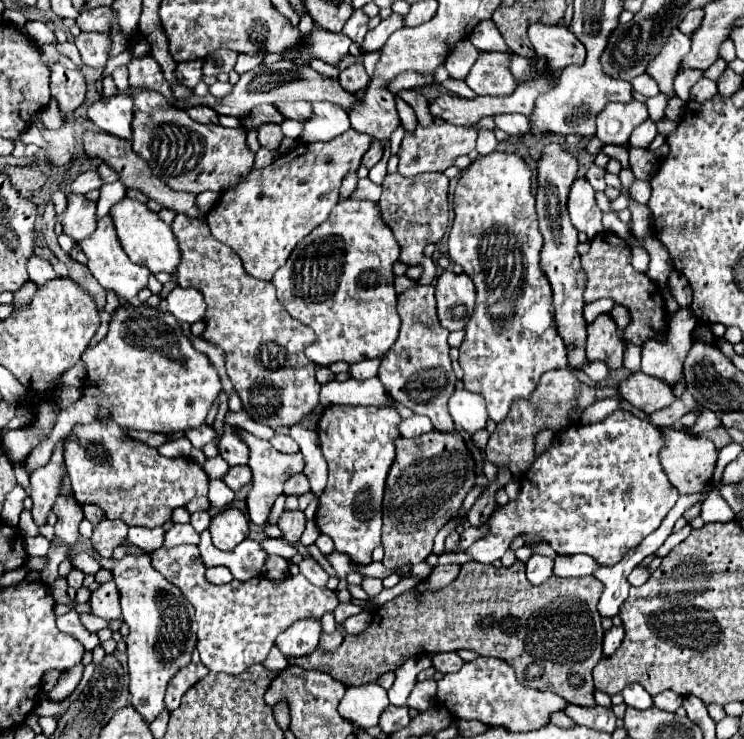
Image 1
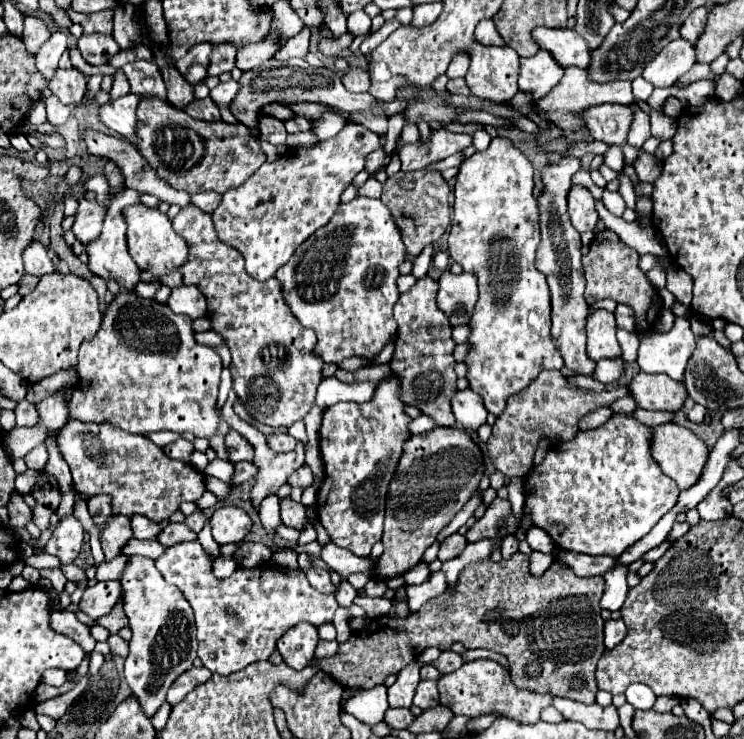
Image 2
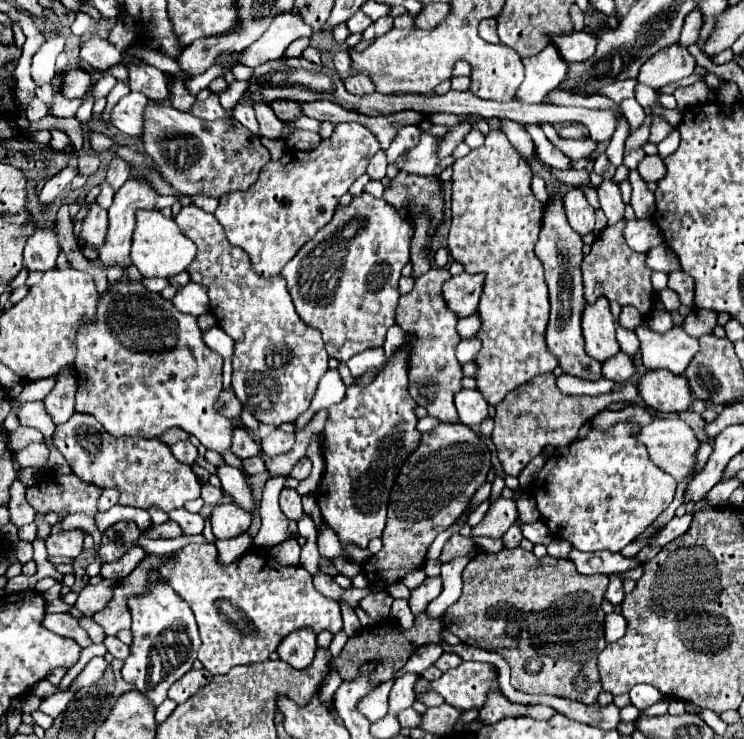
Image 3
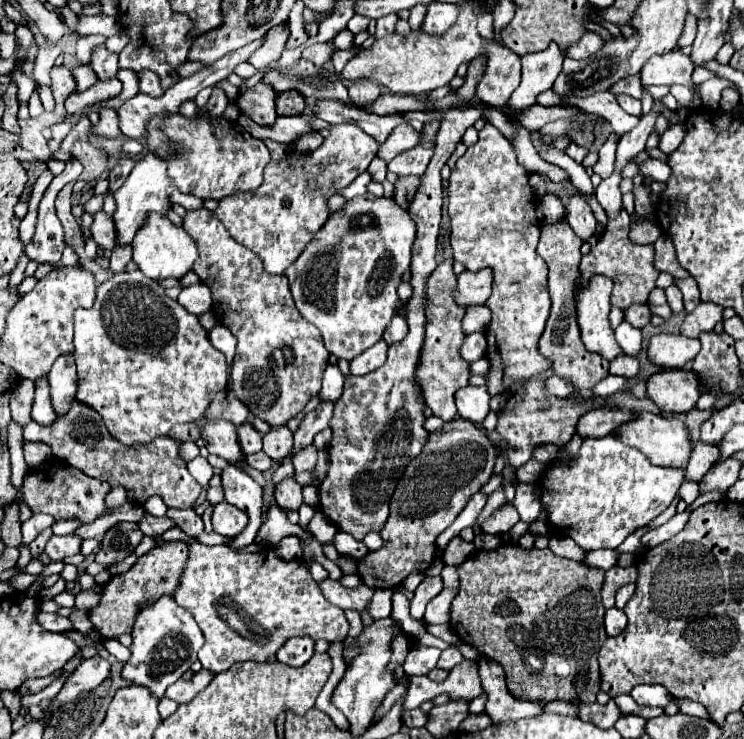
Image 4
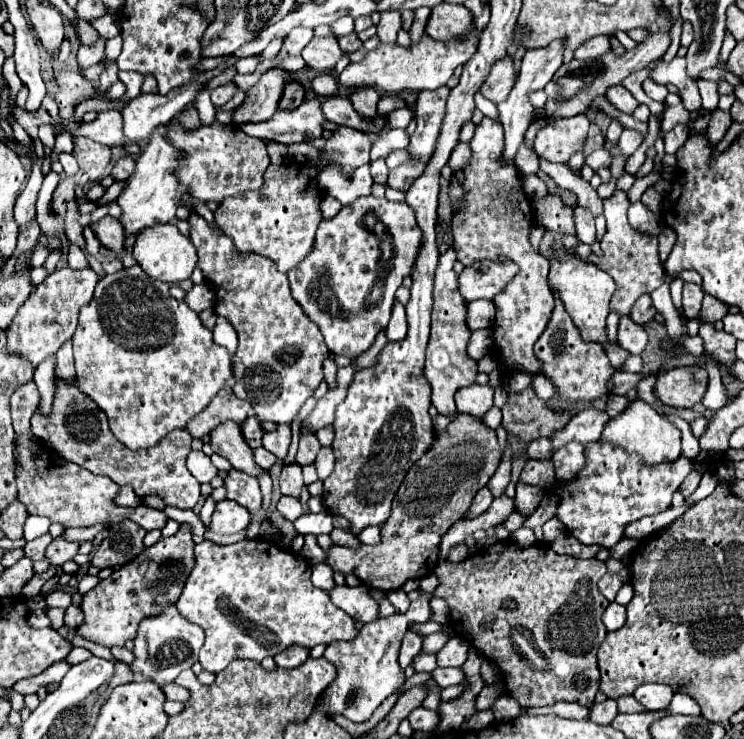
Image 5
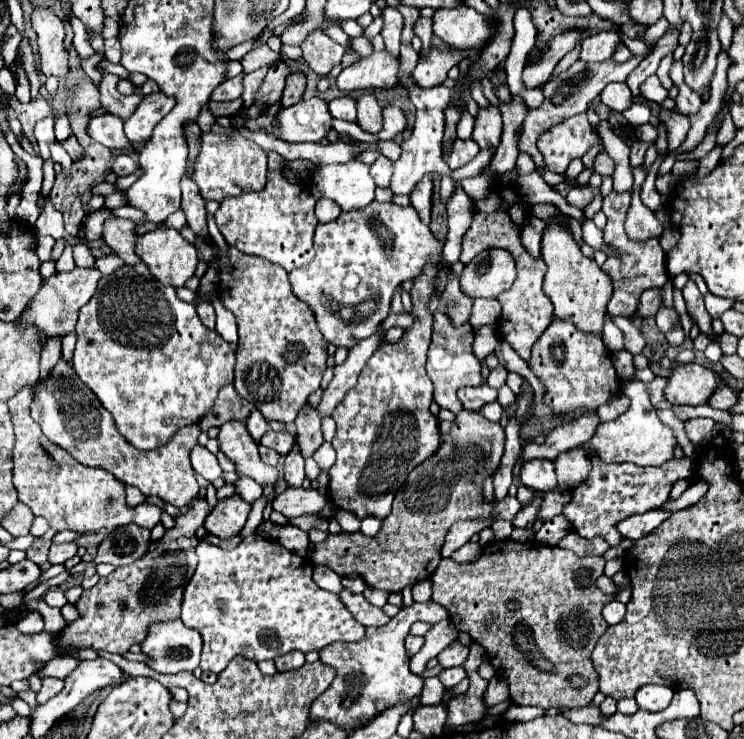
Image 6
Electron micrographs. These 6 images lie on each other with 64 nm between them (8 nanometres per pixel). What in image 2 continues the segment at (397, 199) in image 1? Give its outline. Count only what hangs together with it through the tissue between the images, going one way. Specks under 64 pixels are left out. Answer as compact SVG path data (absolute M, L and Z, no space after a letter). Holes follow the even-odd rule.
M418 170L418 172L398 172L384 182L382 202L390 208L398 230L402 232L402 242L406 244L406 254L416 258L424 246L434 244L442 238L450 226L448 212L448 184L440 172Z

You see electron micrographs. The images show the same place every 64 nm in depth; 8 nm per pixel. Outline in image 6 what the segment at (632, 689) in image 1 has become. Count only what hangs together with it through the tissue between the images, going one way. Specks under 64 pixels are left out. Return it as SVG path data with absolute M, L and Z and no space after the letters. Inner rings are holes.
M648 684L646 688L640 688L636 692L636 702L642 710L658 712L658 710L664 710L670 704L672 694L674 694L672 688L666 688L662 684Z

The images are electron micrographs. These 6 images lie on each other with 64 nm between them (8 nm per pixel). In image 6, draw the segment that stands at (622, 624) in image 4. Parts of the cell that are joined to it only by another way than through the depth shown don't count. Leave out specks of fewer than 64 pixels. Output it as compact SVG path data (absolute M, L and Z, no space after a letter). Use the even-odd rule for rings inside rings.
M618 600L608 602L608 604L604 606L604 610L602 610L602 616L604 616L604 620L606 620L610 626L618 624L618 622L624 618L624 614L626 614L626 606L624 606L622 602L618 602Z

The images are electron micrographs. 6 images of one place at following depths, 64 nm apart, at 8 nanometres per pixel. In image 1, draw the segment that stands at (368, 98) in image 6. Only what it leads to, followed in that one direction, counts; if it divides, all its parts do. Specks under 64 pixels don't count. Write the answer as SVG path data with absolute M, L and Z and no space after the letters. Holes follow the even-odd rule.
M354 62L352 66L348 66L340 72L340 84L342 84L342 88L346 88L346 92L358 92L358 90L366 88L368 80L370 78L368 78L362 62Z

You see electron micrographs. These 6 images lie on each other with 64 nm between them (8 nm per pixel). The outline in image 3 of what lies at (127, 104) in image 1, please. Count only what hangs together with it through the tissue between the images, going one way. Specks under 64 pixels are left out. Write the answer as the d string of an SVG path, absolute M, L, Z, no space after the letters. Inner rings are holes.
M130 92L128 96L124 96L110 114L112 124L126 136L130 138L138 138L142 134L142 114L144 108L150 100L144 94L138 92Z

